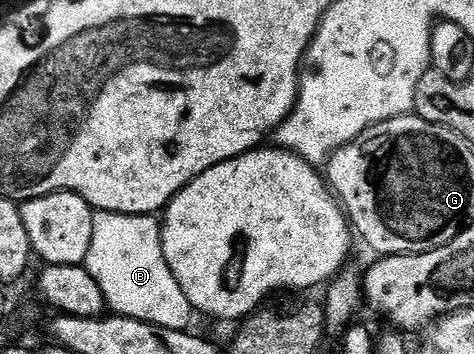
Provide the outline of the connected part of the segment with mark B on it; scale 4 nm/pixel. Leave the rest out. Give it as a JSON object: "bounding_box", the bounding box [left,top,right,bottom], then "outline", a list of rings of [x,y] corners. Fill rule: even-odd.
{"bounding_box":[84,213,194,330],"outline":[[[94,213],[94,236],[84,269],[94,276],[107,309],[121,318],[133,318],[158,328],[188,330],[194,311],[162,252],[161,223],[151,214]]]}

